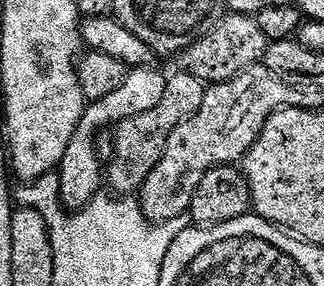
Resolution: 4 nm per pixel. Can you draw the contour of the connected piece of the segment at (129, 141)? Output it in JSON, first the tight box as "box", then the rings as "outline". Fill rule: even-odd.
{"box":[104,70,207,194],"outline":[[[178,70],[176,74],[167,79],[164,86],[164,98],[152,106],[152,110],[144,110],[144,114],[136,114],[127,120],[121,120],[113,129],[114,132],[114,153],[110,156],[110,164],[105,169],[104,176],[108,181],[109,191],[114,194],[134,194],[142,187],[142,183],[152,174],[156,162],[164,154],[164,146],[176,130],[187,118],[194,116],[196,110],[206,97],[207,85],[202,83],[200,78],[192,74]]]}

